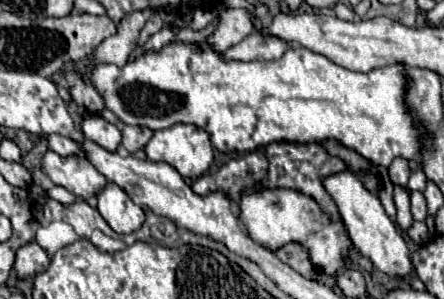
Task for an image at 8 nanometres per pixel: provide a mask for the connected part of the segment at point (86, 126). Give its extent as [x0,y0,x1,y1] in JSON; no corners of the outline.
[80,114,122,150]

